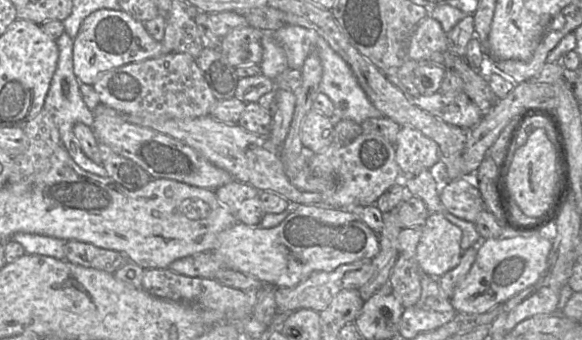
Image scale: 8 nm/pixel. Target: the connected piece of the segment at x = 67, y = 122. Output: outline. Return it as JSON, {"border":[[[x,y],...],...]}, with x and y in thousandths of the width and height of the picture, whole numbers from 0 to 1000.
{"border":[[[108,97],[95,124],[101,147],[101,171],[76,297],[74,324],[81,326],[81,332],[88,332],[88,338],[93,344],[95,365],[103,394],[105,441],[110,447],[115,441],[125,474],[139,497],[165,515],[184,518],[182,503],[175,491],[167,491],[141,450],[125,394],[125,374],[131,365],[141,362],[155,374],[162,356],[160,326],[155,324],[143,300],[136,271],[137,247],[127,226],[124,179],[125,112],[117,106],[113,97]]]}

